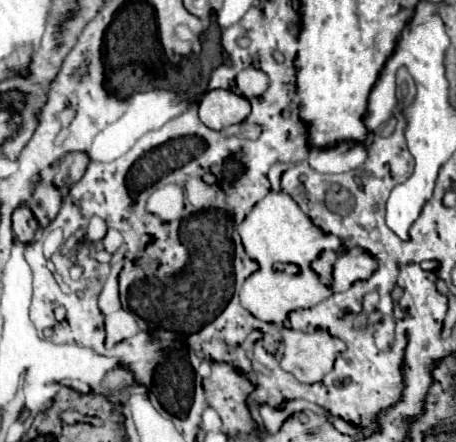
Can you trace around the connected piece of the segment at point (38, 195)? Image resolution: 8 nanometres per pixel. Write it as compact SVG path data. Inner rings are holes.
M39 181L37 187L35 187L35 191L33 191L33 195L31 195L31 199L27 201L27 207L35 213L39 225L45 227L59 213L61 199L63 199L63 193L53 183Z

